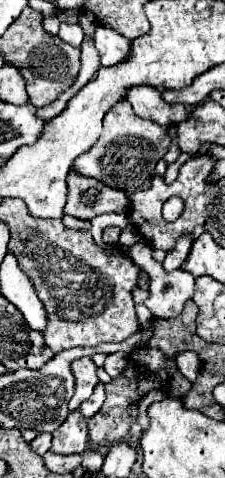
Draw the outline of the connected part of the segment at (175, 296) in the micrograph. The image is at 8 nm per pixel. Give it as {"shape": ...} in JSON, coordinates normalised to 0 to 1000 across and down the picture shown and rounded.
{"shape":[[[609,506],[573,519],[573,531],[609,556],[627,556],[662,582],[662,623],[644,640],[680,653],[689,665],[769,665],[796,661],[822,632],[858,619],[867,582],[822,565],[733,569],[707,548],[671,540],[671,515]]]}

